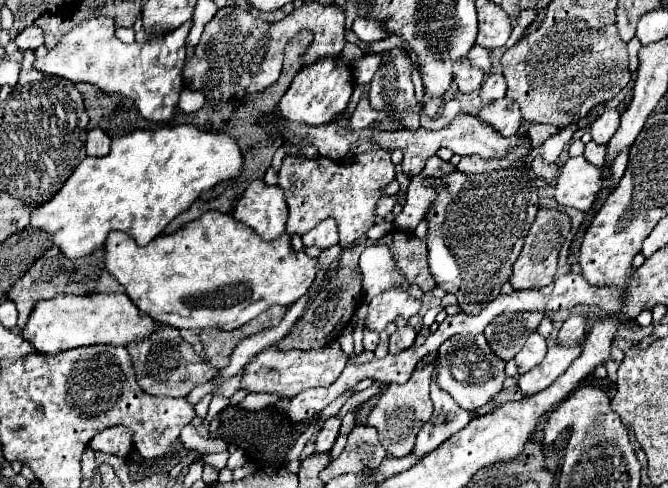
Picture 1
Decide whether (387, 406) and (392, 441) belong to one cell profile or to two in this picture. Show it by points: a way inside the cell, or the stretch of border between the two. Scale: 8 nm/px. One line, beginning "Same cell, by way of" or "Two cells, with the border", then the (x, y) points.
Same cell, by way of (392, 424)

